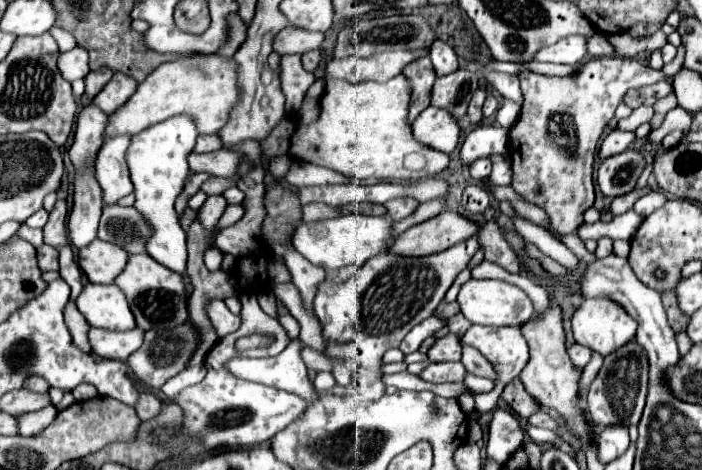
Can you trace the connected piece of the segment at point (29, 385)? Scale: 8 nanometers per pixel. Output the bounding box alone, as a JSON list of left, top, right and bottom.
[24,377,50,395]

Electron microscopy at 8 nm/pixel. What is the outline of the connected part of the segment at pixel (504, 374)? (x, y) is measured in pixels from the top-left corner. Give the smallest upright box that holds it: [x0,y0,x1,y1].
[462,325,530,413]

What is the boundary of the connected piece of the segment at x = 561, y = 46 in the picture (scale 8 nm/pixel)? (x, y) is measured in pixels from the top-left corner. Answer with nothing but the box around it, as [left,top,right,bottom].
[534,35,586,65]

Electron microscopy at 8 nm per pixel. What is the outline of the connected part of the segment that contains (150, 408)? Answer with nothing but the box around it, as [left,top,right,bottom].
[136,393,162,421]

